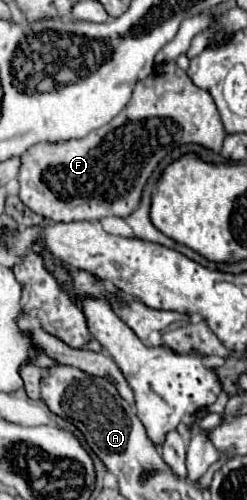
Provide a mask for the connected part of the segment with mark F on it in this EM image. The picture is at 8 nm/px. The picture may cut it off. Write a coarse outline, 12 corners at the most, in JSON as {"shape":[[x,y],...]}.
{"shape":[[175,63],[107,125],[21,155],[55,223],[127,217],[175,145],[221,151],[213,97]]}

